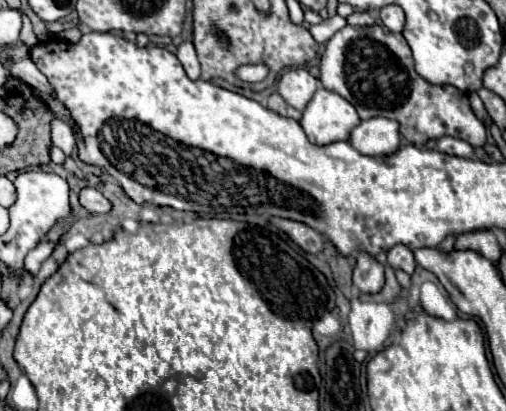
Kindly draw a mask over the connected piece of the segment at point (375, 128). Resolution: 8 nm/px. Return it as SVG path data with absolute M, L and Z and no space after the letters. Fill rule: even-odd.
M373 117L361 121L351 131L351 145L367 157L393 155L401 147L399 123L385 117Z

